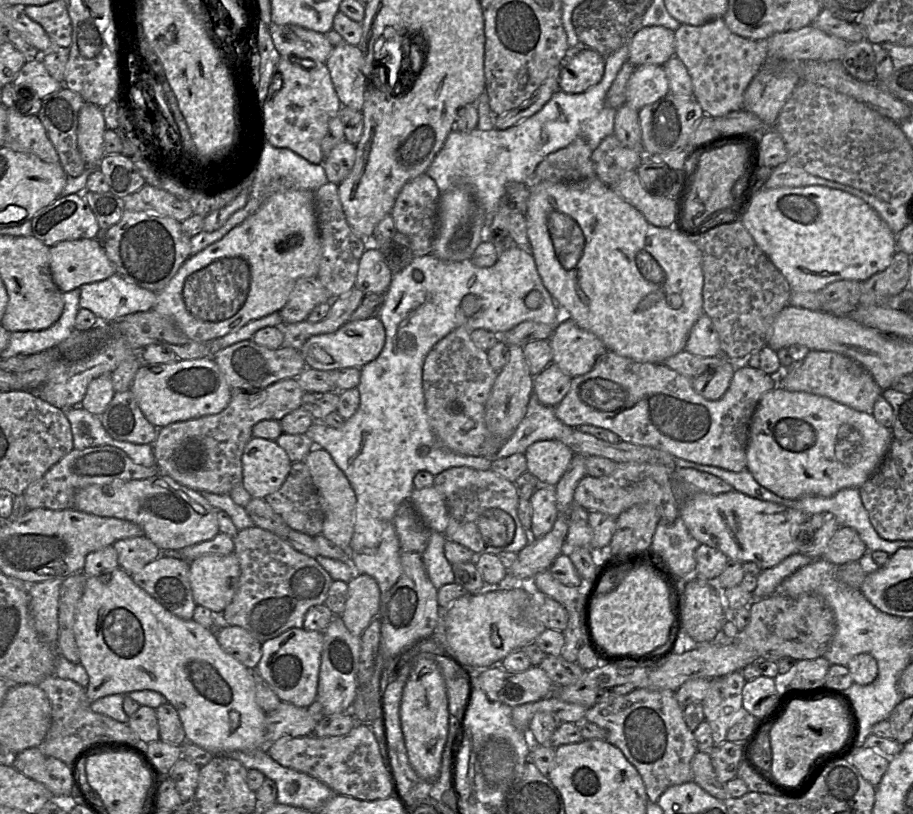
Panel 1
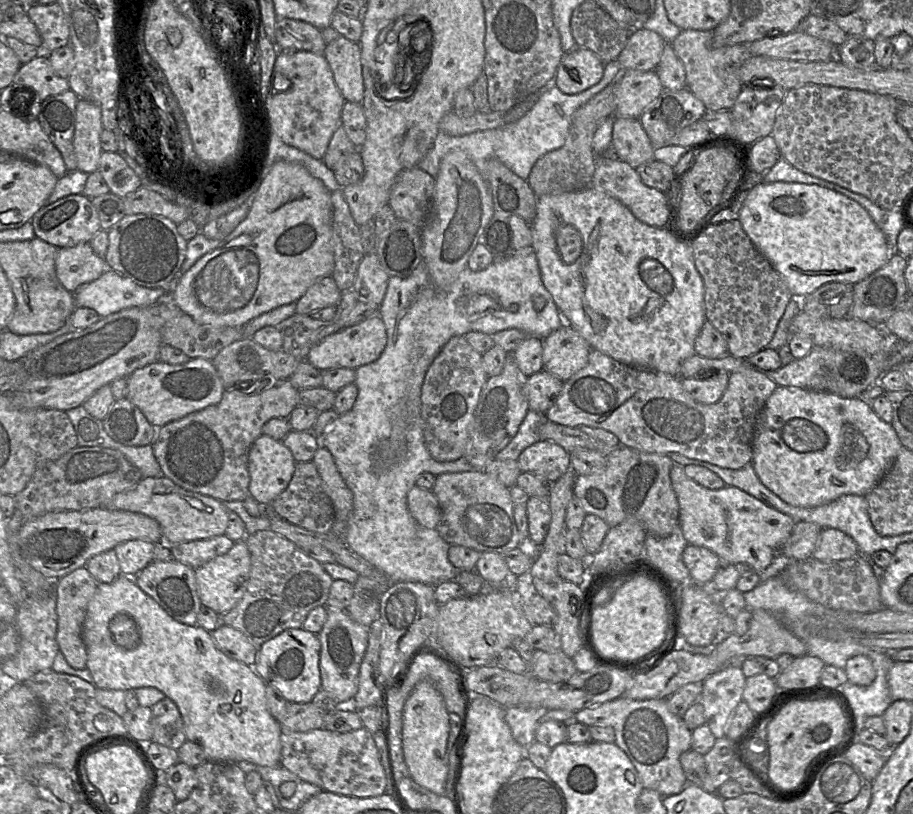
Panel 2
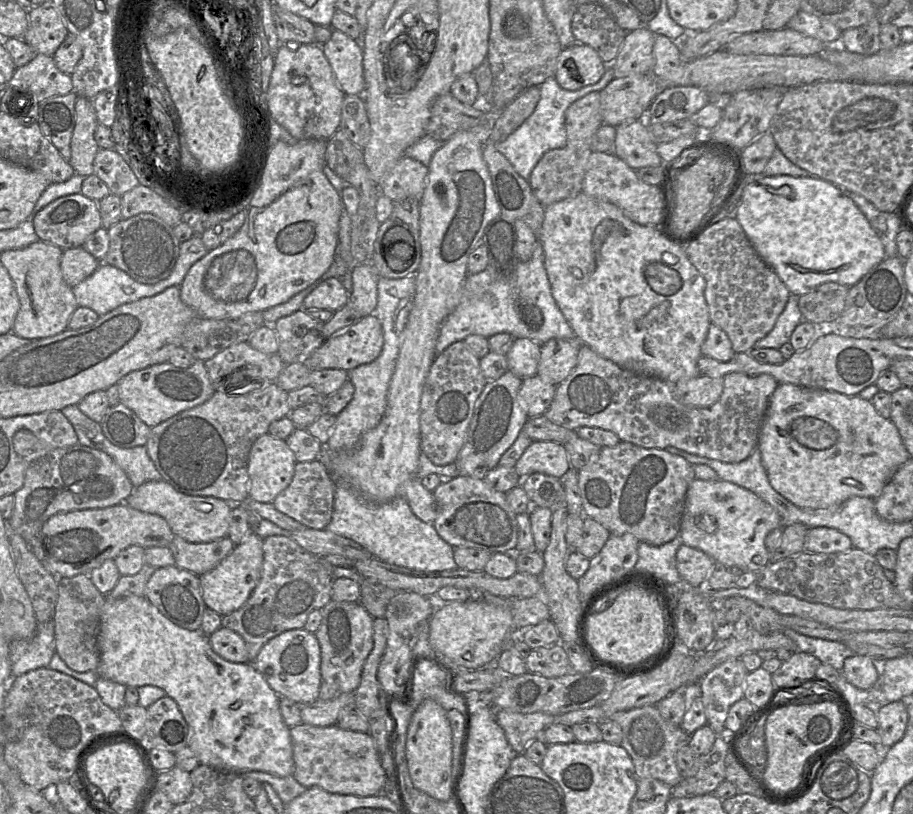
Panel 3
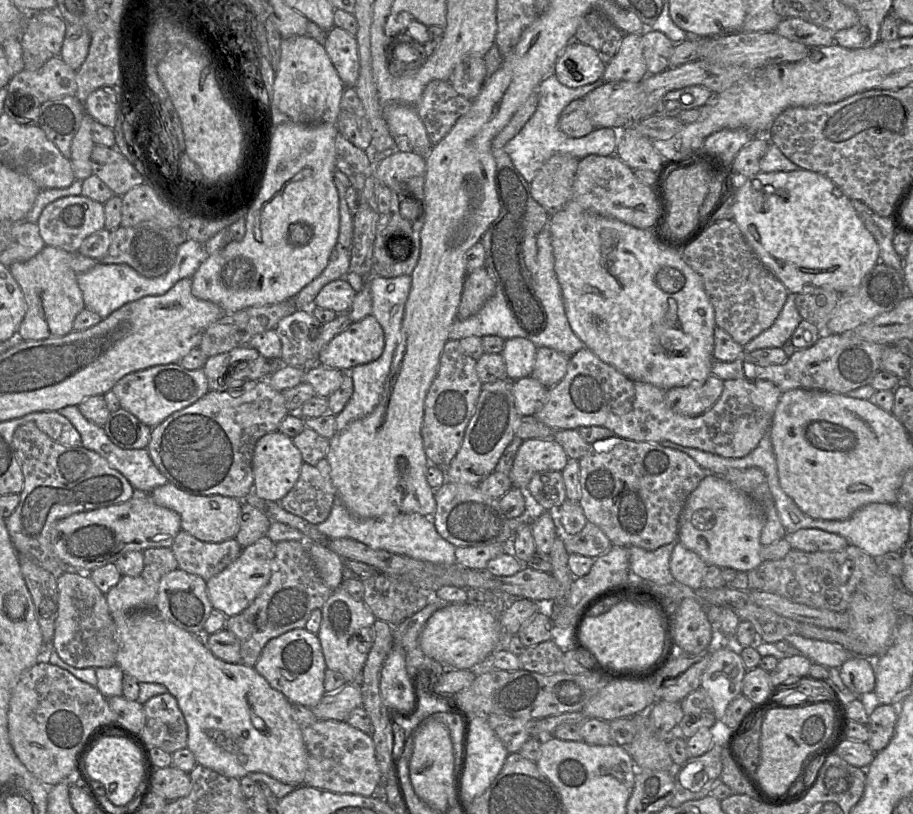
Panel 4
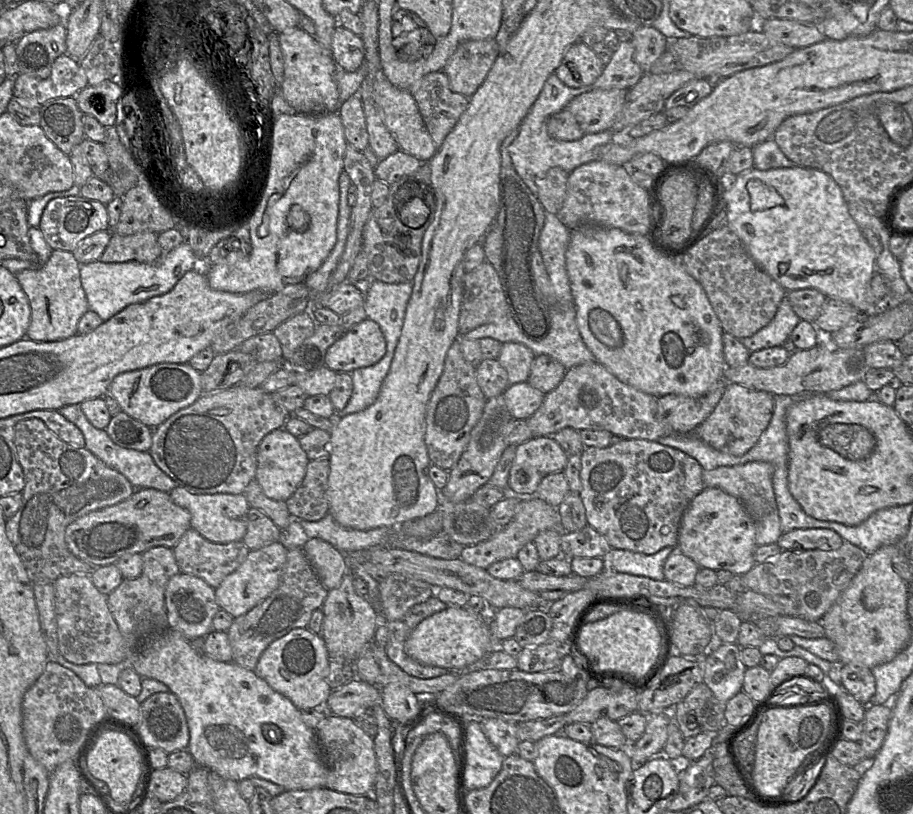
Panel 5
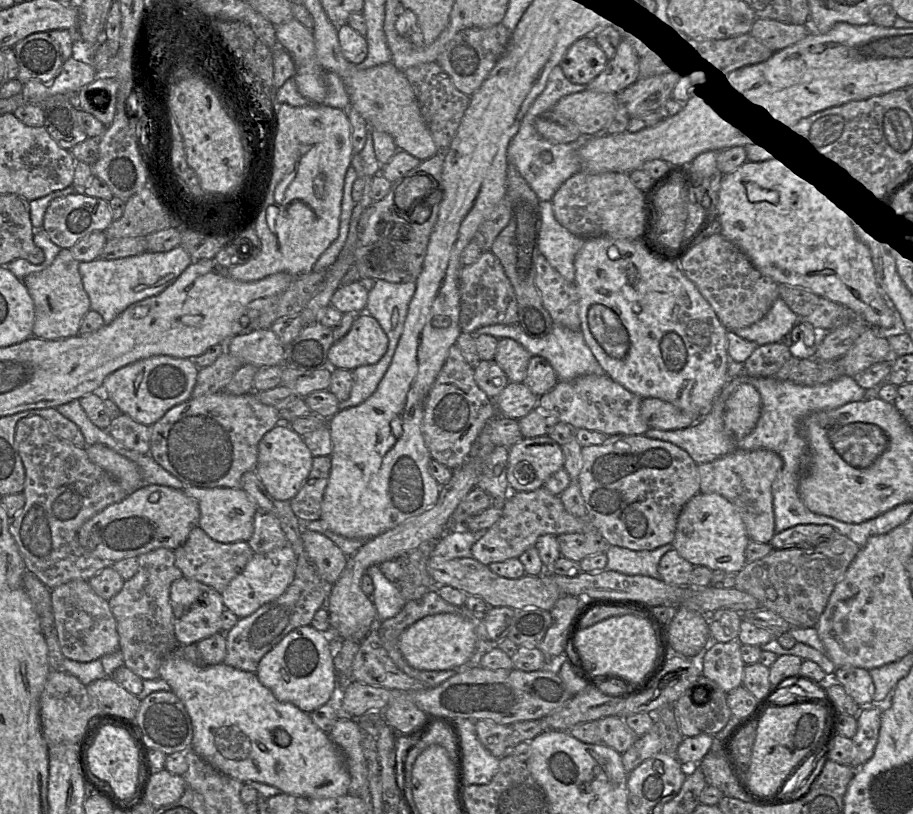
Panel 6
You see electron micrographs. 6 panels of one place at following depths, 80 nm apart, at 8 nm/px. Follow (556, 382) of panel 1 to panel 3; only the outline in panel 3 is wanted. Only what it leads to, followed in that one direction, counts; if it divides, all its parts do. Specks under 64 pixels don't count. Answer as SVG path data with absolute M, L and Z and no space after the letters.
M537 374L522 379L519 400L529 417L544 416L554 399L556 386L546 382Z

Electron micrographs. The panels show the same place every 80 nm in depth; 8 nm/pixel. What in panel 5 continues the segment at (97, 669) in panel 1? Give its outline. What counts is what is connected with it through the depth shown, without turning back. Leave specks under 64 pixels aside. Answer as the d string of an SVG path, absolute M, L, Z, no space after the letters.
M172 629L153 636L139 652L128 655L126 665L132 667L142 678L164 683L177 697L189 728L187 749L197 766L236 782L259 777L280 785L285 790L325 787L329 767L321 755L315 730L302 721L300 710L287 697L273 690L254 671L234 662L216 661L195 651L190 640Z

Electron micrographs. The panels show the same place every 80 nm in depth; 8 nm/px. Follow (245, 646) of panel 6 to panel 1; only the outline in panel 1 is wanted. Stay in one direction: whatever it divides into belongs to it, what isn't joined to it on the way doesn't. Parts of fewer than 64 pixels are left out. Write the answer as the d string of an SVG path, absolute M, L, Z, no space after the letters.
M253 526L238 531L233 552L239 560L241 573L234 597L221 614L223 625L240 626L264 643L289 629L303 628L307 611L324 604L333 579L314 558L298 552L285 539Z

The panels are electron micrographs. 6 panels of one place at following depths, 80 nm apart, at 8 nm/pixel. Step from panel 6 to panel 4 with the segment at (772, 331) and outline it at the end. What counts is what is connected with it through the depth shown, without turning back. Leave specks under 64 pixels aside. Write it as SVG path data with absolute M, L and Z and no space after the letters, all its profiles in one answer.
M788 294L781 312L770 328L743 346L744 351L750 353L763 348L781 348L791 339L794 331L802 321L795 305L795 295Z

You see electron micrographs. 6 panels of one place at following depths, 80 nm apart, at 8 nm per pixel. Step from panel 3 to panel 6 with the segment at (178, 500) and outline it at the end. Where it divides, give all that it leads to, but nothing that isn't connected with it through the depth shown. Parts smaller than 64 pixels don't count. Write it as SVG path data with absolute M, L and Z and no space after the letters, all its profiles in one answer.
M184 487L184 493L197 500L200 509L198 527L213 540L220 543L248 541L253 534L253 518L257 505L241 488Z

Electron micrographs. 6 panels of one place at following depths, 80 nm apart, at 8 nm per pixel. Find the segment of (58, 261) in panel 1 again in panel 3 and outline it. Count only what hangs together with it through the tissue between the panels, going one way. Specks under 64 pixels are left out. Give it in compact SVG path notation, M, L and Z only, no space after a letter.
M82 246L63 250L60 268L64 281L74 287L99 267L100 261Z

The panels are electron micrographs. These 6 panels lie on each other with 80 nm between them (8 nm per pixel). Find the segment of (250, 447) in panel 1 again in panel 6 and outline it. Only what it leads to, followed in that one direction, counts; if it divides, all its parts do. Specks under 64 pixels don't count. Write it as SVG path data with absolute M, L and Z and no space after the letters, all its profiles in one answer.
M281 422L260 440L255 470L271 497L279 501L289 501L299 492L307 479L313 458L303 437L297 434L289 424Z

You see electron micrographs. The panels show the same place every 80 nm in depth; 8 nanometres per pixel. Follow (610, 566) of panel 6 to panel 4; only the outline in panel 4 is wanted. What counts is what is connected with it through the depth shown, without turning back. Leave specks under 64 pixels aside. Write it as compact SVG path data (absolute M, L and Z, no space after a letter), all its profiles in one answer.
M678 541L648 551L641 547L628 547L629 571L643 580L657 585L674 582L670 571L670 557Z

